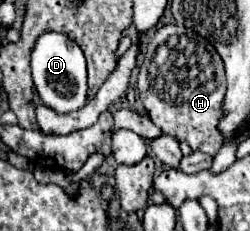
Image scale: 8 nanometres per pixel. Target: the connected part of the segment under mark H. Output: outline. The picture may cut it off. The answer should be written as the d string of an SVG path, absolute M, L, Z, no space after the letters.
M167 24L155 32L139 66L137 90L151 122L165 134L187 142L193 150L215 156L223 146L217 134L221 102L225 96L225 70L217 50L197 32Z

